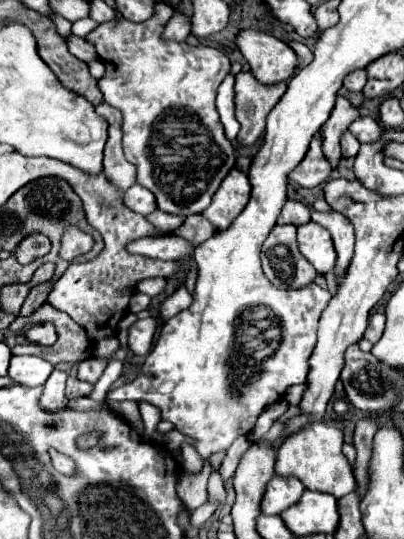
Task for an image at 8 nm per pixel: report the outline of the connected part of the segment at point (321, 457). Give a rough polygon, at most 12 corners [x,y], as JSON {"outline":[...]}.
{"outline":[[312,423],[284,439],[276,475],[340,499],[358,487],[342,429]]}

